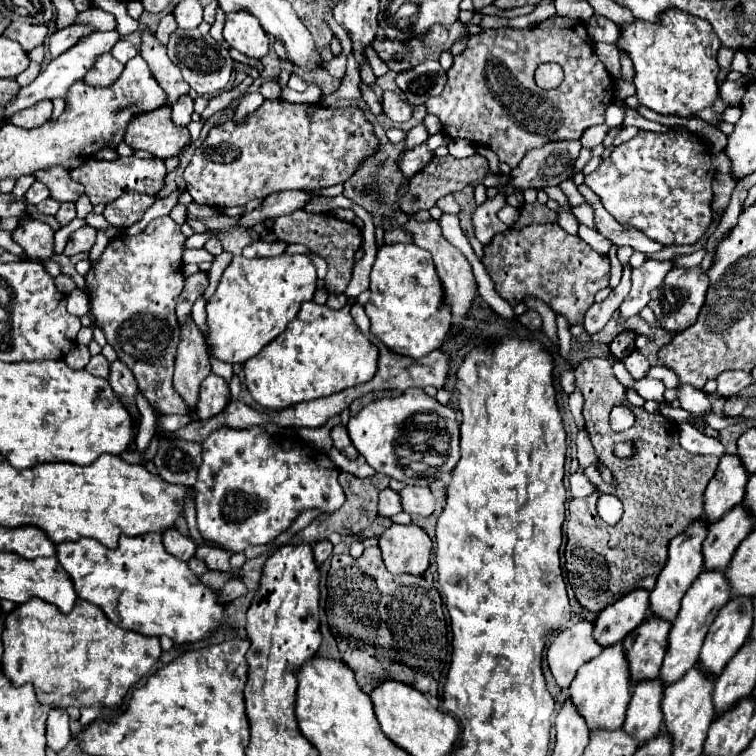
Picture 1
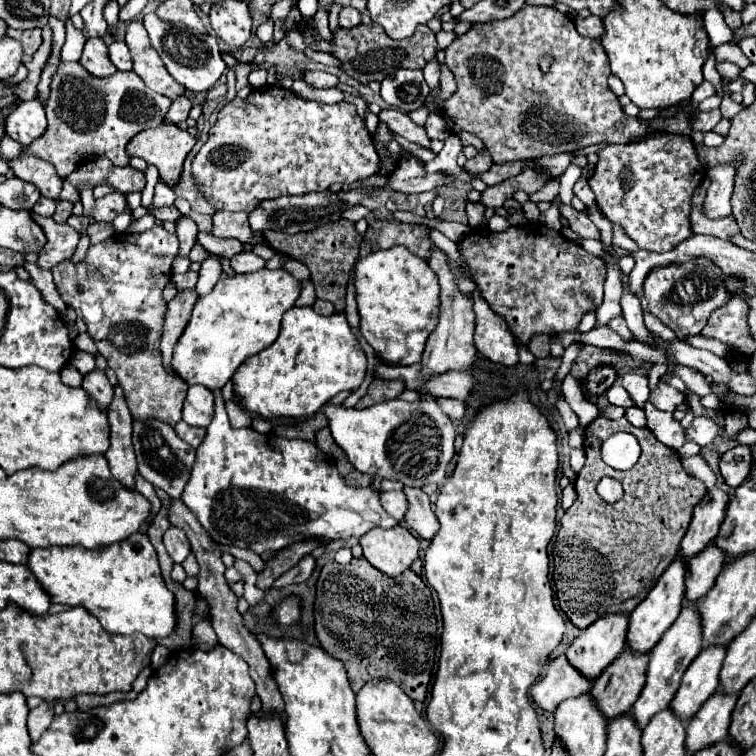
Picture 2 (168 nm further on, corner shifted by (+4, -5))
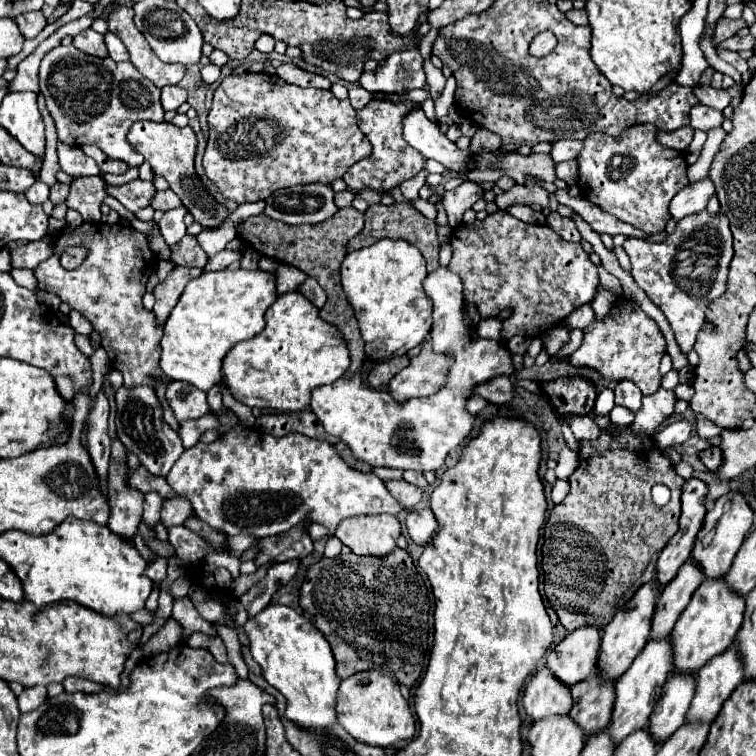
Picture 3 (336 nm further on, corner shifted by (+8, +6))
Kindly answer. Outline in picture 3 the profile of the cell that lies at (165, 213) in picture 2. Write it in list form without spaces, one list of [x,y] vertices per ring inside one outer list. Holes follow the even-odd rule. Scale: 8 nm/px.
[[[141,179],[129,181],[129,183],[119,185],[119,187],[111,187],[109,183],[105,183],[105,189],[107,189],[109,197],[115,197],[131,213],[147,207],[151,201],[151,193],[155,193],[153,183],[141,181]]]

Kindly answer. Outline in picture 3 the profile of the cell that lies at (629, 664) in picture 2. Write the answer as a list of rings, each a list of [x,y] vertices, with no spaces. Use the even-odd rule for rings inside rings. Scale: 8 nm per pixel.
[[[599,677],[571,687],[573,709],[569,717],[585,731],[585,737],[601,733],[611,719],[611,705],[615,701],[613,683],[605,683]]]

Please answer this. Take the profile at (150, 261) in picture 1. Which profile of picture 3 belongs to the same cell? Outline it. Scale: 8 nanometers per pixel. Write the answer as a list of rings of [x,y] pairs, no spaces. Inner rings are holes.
[[[83,223],[75,229],[69,225],[63,227],[55,235],[53,255],[33,269],[39,289],[57,295],[63,303],[91,321],[93,329],[101,335],[101,347],[107,351],[111,367],[123,373],[125,387],[135,387],[139,383],[153,385],[155,379],[171,383],[163,377],[163,373],[159,373],[161,327],[157,325],[155,313],[141,305],[145,283],[155,267],[157,257],[149,249],[147,237],[137,229],[121,223]],[[67,245],[87,245],[89,255],[79,269],[65,271],[59,265],[59,253],[63,253]]]

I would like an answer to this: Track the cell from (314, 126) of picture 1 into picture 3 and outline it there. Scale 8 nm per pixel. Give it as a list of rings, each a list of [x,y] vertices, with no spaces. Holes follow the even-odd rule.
[[[241,73],[223,79],[213,97],[209,111],[209,141],[203,155],[203,167],[207,177],[221,189],[221,193],[237,203],[267,199],[277,189],[325,183],[335,179],[361,159],[371,155],[369,139],[357,129],[355,109],[349,99],[337,99],[331,91],[303,89],[283,81],[279,75],[265,73]]]

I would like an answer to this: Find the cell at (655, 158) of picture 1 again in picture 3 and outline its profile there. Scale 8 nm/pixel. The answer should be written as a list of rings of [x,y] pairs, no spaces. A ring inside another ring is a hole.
[[[633,125],[627,127],[619,137],[611,137],[607,133],[589,133],[583,139],[583,149],[575,157],[579,165],[579,189],[581,195],[593,205],[609,211],[617,219],[645,231],[645,233],[661,233],[671,217],[667,217],[667,205],[689,181],[687,181],[687,163],[685,155],[679,151],[671,151],[655,141],[657,129],[653,125]]]

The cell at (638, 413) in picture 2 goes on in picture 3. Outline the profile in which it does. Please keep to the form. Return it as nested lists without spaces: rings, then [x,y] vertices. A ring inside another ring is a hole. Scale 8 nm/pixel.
[[[615,405],[615,407],[611,409],[611,413],[609,413],[609,419],[611,419],[611,423],[617,425],[617,427],[619,427],[619,425],[621,425],[621,427],[627,427],[627,425],[633,423],[635,415],[633,415],[629,409]]]

